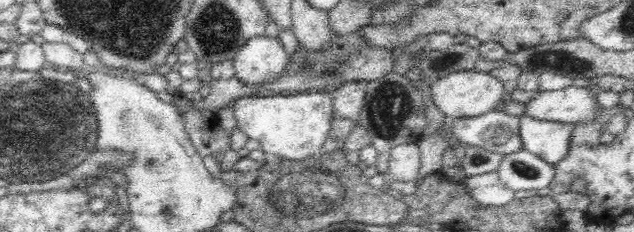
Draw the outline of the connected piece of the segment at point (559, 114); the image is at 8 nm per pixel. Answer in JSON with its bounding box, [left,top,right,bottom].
[524,85,598,124]

